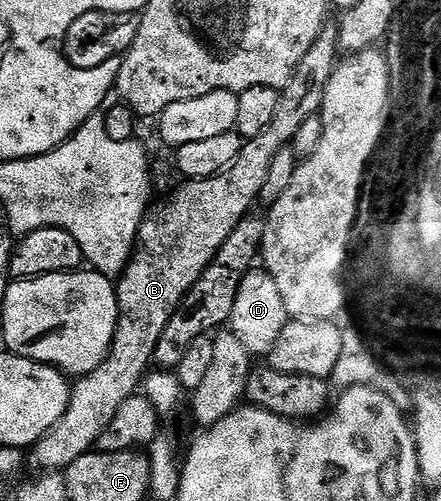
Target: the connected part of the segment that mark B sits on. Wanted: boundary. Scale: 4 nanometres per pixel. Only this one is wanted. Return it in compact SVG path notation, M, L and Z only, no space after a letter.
M329 22L315 38L311 50L299 58L291 82L280 88L279 106L275 106L275 118L271 118L267 130L245 140L239 158L235 158L229 168L224 168L220 176L181 182L169 200L158 206L157 216L149 214L145 217L135 251L115 284L117 329L109 353L98 368L72 385L63 418L59 418L53 429L33 445L31 455L39 467L45 468L41 470L67 469L75 458L94 451L99 434L107 430L119 406L123 406L127 398L138 395L153 364L159 334L167 330L167 322L171 322L191 286L195 286L203 270L207 270L219 252L219 246L223 246L235 226L254 211L253 203L258 203L267 174L271 172L271 162L275 162L275 154L292 145L295 133L307 118L320 113L327 82L338 63L337 24Z

